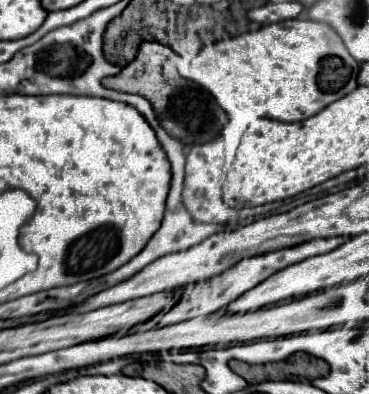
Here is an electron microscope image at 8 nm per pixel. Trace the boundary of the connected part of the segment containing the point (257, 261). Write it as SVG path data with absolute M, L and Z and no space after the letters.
M345 236L343 238L319 238L319 240L309 240L307 244L301 244L301 246L283 248L283 250L275 250L275 252L269 252L269 254L261 254L261 256L253 256L253 258L241 260L237 266L225 270L223 274L213 276L213 278L203 280L203 282L197 282L197 290L189 290L189 298L185 298L185 302L181 302L181 306L175 306L169 314L165 314L165 318L157 318L157 322L149 322L149 326L135 326L133 330L129 330L125 334L135 334L135 332L141 332L141 330L149 330L149 328L161 328L161 326L169 326L173 322L183 322L185 318L211 314L211 312L215 312L219 308L225 308L227 304L237 300L241 294L245 294L247 290L255 288L257 284L261 284L269 276L273 276L275 272L279 272L279 270L283 270L283 268L287 268L291 264L297 264L297 262L301 262L305 258L327 254L327 252L335 250L337 246L341 246L347 240L349 238L345 238Z

